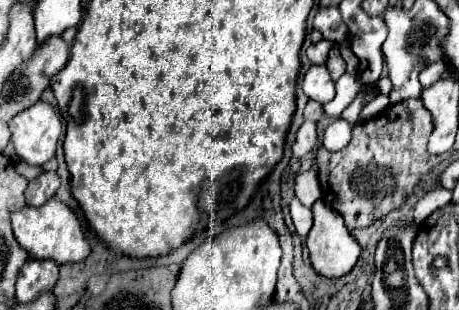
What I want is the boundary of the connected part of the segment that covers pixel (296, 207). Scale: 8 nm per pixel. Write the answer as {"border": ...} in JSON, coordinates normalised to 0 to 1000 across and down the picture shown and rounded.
{"border":[[[645,632],[641,645],[632,652],[632,697],[636,697],[636,716],[641,716],[641,735],[649,748],[649,761],[667,768],[675,735],[680,735],[680,677],[667,671]]]}

